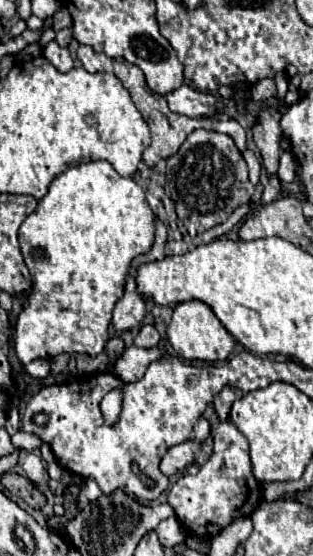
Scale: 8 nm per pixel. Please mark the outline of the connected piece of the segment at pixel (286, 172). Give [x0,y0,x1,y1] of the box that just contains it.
[279,153,297,181]

